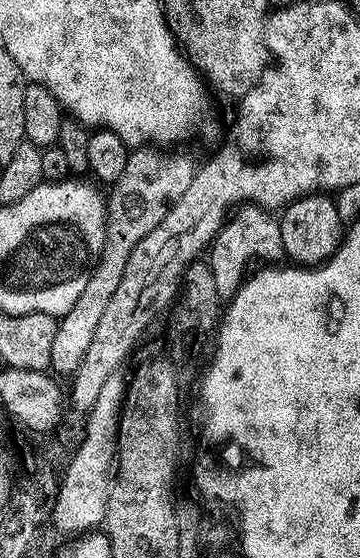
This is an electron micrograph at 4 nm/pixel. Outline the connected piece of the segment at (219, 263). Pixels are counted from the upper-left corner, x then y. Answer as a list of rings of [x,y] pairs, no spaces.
[[[246,202],[227,219],[216,234],[213,244],[208,249],[208,263],[212,270],[212,278],[216,278],[219,296],[229,298],[237,292],[251,267],[249,264],[253,256],[259,256],[262,262],[278,262],[281,261],[278,259],[283,259],[280,226],[278,220],[270,216],[273,215],[267,209]]]

